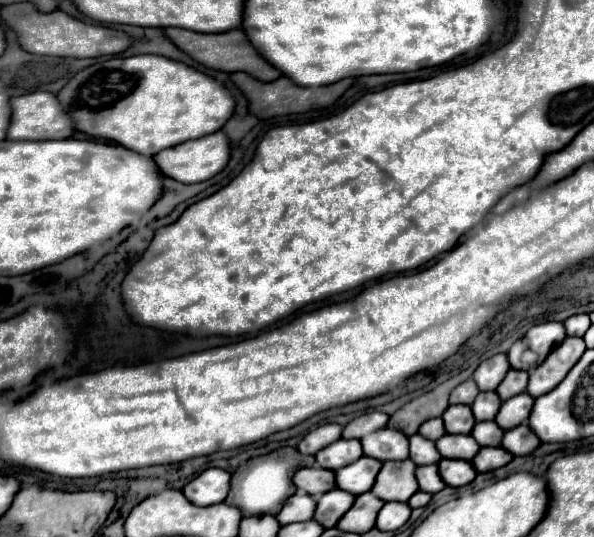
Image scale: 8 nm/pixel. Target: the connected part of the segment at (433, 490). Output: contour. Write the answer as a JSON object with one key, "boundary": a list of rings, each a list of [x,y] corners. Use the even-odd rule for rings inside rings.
{"boundary":[[[429,464],[429,466],[419,466],[417,472],[417,482],[419,482],[419,490],[421,492],[429,492],[429,494],[437,494],[445,488],[445,482],[439,476],[437,464]]]}

